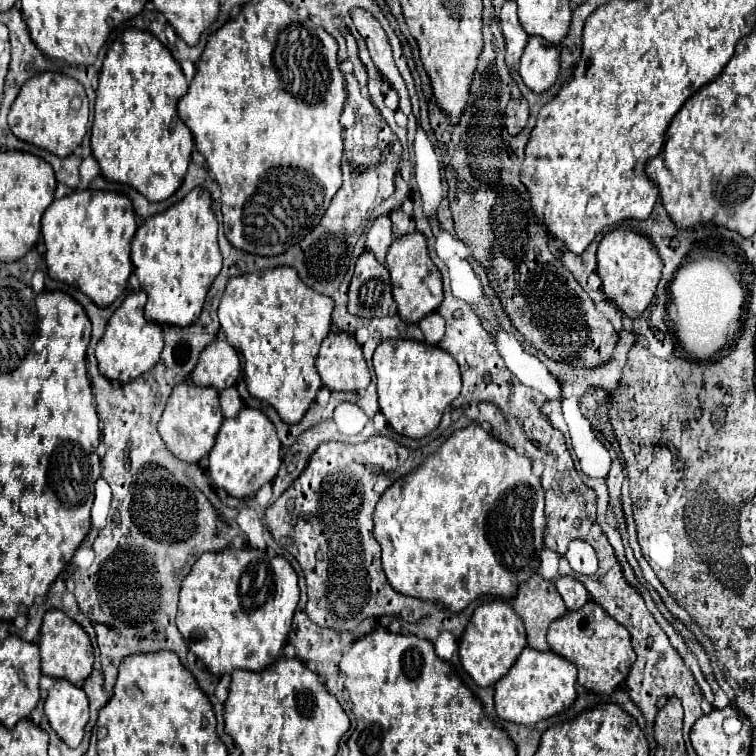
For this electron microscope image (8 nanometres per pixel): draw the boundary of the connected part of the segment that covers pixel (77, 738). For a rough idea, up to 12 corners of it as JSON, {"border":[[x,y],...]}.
{"border":[[56,679],[44,713],[68,747],[78,747],[88,723],[88,697]]}

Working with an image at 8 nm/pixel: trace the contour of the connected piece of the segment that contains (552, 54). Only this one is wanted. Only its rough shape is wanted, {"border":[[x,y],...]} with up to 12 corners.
{"border":[[530,37],[518,69],[534,93],[548,91],[560,73],[560,53]]}

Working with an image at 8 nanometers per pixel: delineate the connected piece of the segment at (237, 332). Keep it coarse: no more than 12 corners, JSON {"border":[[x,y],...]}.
{"border":[[292,267],[232,277],[218,317],[248,391],[298,423],[334,301]]}

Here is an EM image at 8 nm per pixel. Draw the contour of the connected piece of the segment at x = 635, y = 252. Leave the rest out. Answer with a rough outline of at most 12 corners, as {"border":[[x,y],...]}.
{"border":[[634,229],[600,241],[596,273],[624,315],[650,305],[664,267]]}

